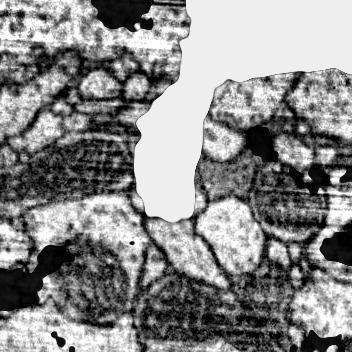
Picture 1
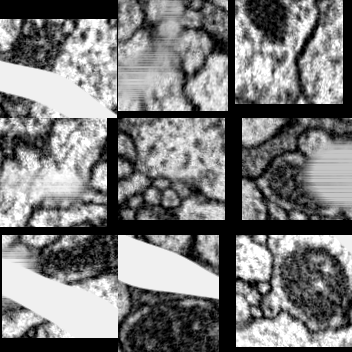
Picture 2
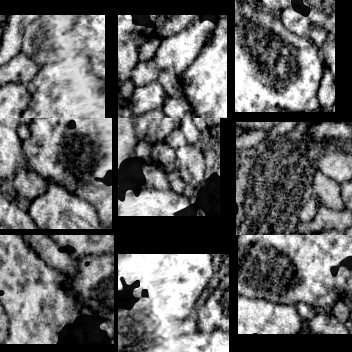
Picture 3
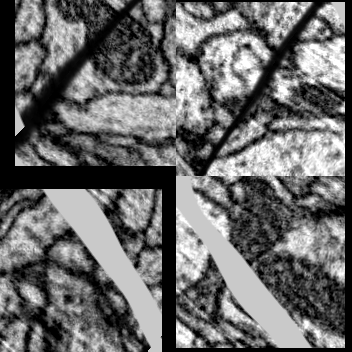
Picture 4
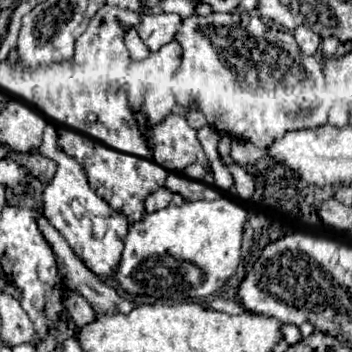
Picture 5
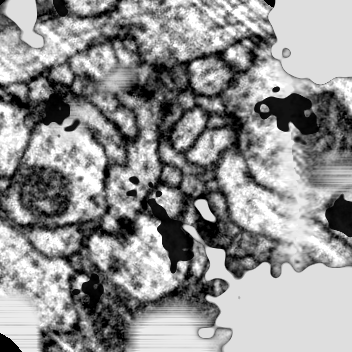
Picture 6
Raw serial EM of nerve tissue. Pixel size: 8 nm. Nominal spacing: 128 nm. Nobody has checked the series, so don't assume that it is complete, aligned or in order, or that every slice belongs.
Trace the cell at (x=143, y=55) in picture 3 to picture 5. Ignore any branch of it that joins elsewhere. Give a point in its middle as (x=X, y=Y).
(x=134, y=44)

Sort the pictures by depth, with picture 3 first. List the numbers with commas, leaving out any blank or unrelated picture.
3, 5, 4, 6, 2, 1

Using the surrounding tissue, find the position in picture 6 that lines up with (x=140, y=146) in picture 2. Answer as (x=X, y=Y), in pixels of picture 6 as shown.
(x=236, y=69)

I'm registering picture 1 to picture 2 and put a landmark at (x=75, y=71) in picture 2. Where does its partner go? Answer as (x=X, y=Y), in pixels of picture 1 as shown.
(x=304, y=300)

